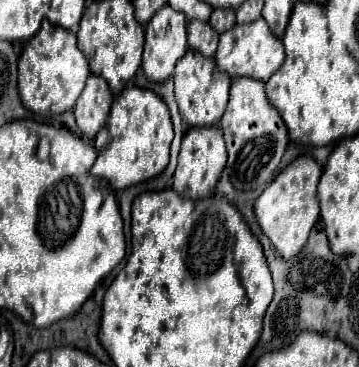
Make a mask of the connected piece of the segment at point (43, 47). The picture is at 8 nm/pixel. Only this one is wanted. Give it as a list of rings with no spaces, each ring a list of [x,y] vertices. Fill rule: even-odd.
[[[44,22],[34,38],[25,44],[18,61],[18,91],[22,104],[44,116],[56,116],[72,110],[78,96],[82,94],[84,82],[90,76],[88,60],[76,44],[76,34],[58,28],[56,24]]]

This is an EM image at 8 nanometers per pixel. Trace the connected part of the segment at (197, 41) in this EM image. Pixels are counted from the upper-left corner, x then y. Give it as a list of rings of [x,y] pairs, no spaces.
[[[190,20],[188,22],[188,46],[212,58],[218,46],[218,32],[214,32],[214,28],[210,28],[208,22]]]

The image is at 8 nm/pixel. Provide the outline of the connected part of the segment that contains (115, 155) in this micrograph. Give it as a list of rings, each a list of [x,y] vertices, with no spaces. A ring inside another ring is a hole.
[[[144,88],[122,90],[110,110],[108,122],[98,132],[94,146],[100,150],[98,160],[92,166],[92,174],[108,180],[110,188],[128,188],[142,180],[158,176],[168,164],[168,150],[172,142],[172,120],[166,102]]]

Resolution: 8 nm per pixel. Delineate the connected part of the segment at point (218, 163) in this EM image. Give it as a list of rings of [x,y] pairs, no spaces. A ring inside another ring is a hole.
[[[216,126],[190,128],[182,138],[172,188],[182,198],[190,198],[190,200],[206,198],[206,196],[210,196],[214,192],[216,182],[218,182],[224,166],[226,166],[226,146],[224,146],[224,138],[222,138],[222,130],[216,128]]]

